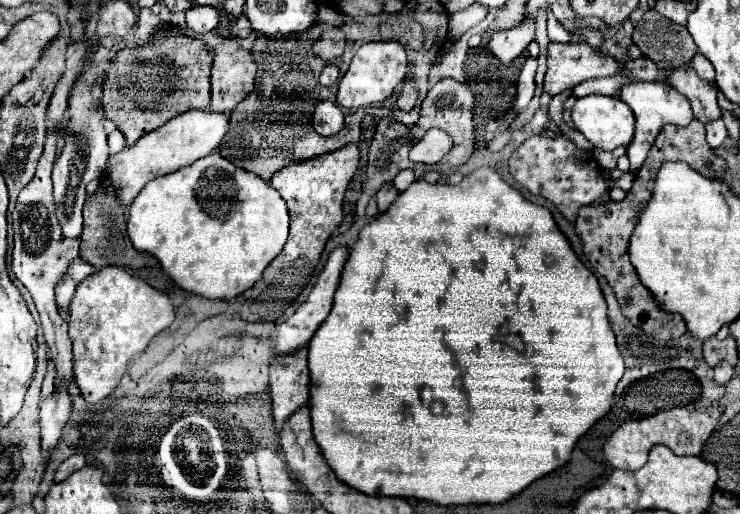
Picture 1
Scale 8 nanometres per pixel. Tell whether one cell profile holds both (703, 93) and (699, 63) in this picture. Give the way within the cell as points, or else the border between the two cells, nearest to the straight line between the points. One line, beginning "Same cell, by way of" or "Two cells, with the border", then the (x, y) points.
Two cells, with the border (689, 64), (696, 71), (696, 74), (702, 80), (714, 83)

